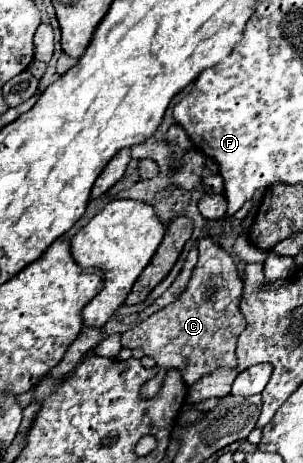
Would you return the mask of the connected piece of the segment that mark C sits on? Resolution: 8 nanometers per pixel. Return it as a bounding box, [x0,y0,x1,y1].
[122,239,246,385]

